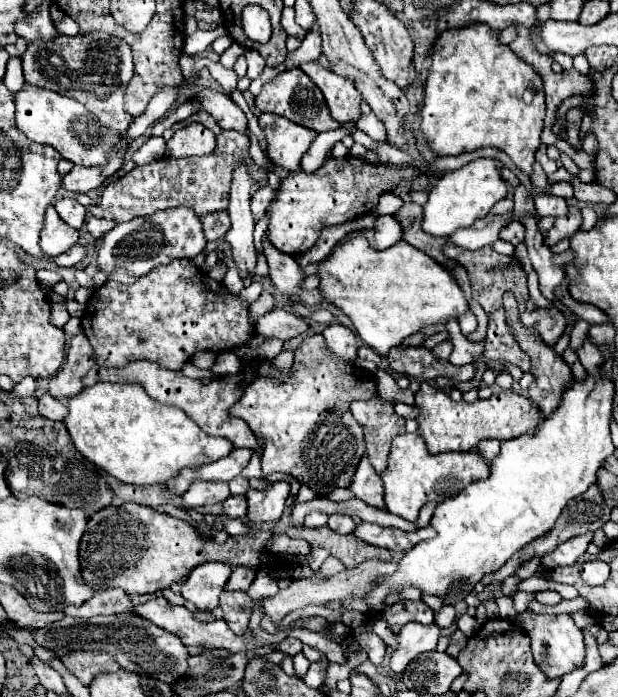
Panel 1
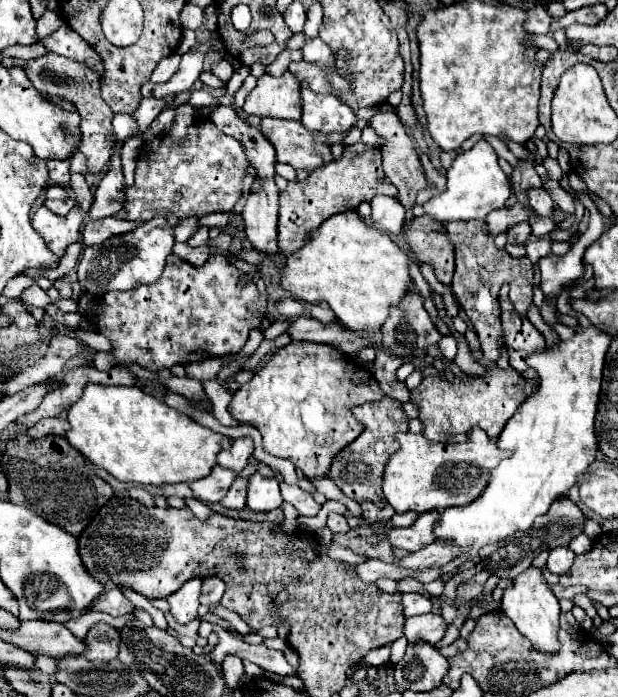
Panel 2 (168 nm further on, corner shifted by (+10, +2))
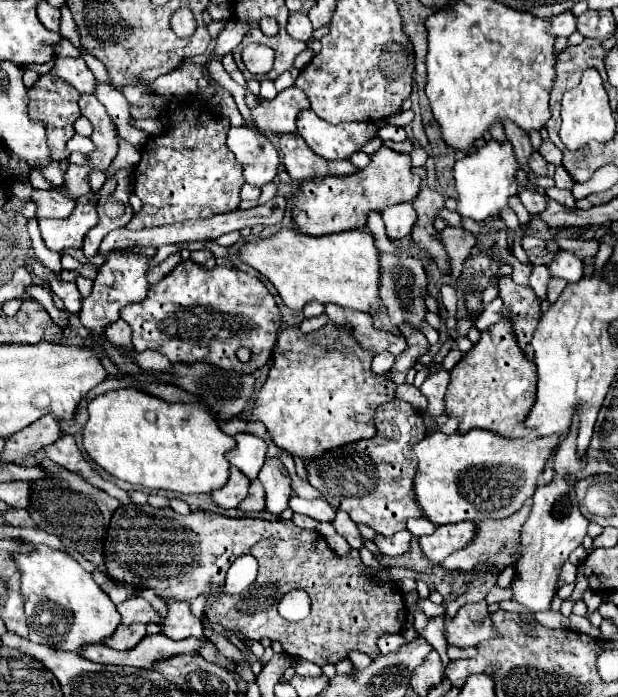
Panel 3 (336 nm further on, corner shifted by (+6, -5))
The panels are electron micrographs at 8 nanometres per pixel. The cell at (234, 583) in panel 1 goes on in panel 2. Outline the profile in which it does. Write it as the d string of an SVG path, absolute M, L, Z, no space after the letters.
M218 577L206 579L206 581L202 583L200 603L202 603L202 605L214 605L214 603L218 603L218 601L222 599L222 595L224 595L224 589L226 589L226 585L224 585L222 579L218 579Z

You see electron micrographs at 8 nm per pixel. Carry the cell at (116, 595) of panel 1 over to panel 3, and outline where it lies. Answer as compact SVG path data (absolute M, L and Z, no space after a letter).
M142 596L128 598L128 600L120 602L116 608L118 608L118 612L122 614L122 624L134 624L134 622L142 622L142 624L162 622L162 618L154 612L154 608L152 608Z

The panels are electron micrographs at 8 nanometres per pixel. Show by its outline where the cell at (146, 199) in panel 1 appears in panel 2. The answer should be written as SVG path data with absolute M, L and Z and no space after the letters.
M196 119L186 133L186 141L176 145L170 135L156 137L142 145L136 163L136 185L126 189L124 209L116 217L148 221L152 217L204 217L210 213L232 211L242 195L242 179L248 159L240 143L220 133L208 119Z

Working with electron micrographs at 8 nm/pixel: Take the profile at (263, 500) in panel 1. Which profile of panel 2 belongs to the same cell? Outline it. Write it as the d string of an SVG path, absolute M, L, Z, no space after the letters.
M254 473L250 477L246 505L252 511L272 511L272 509L278 509L282 505L282 495L280 495L278 481L274 477L264 477L260 473Z

